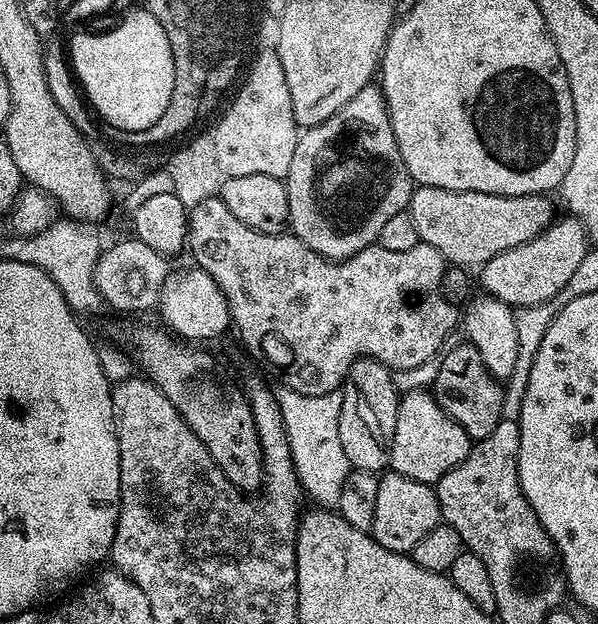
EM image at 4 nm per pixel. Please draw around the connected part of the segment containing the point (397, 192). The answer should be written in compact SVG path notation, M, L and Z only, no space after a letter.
M370 83L351 99L331 119L305 129L295 143L291 167L283 178L289 204L288 228L307 248L329 261L346 261L351 255L363 251L376 242L379 231L391 215L406 212L415 188L413 177L407 171L391 131L391 119L385 106L380 84Z

